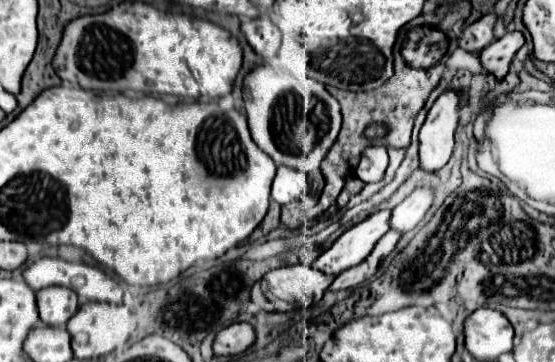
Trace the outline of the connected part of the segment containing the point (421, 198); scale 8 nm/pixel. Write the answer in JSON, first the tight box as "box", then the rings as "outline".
{"box":[391,186,435,232],"outline":[[[423,186],[413,190],[397,208],[393,208],[391,228],[393,230],[401,228],[401,232],[413,230],[423,220],[425,212],[431,208],[433,194],[435,194],[435,186]]]}

